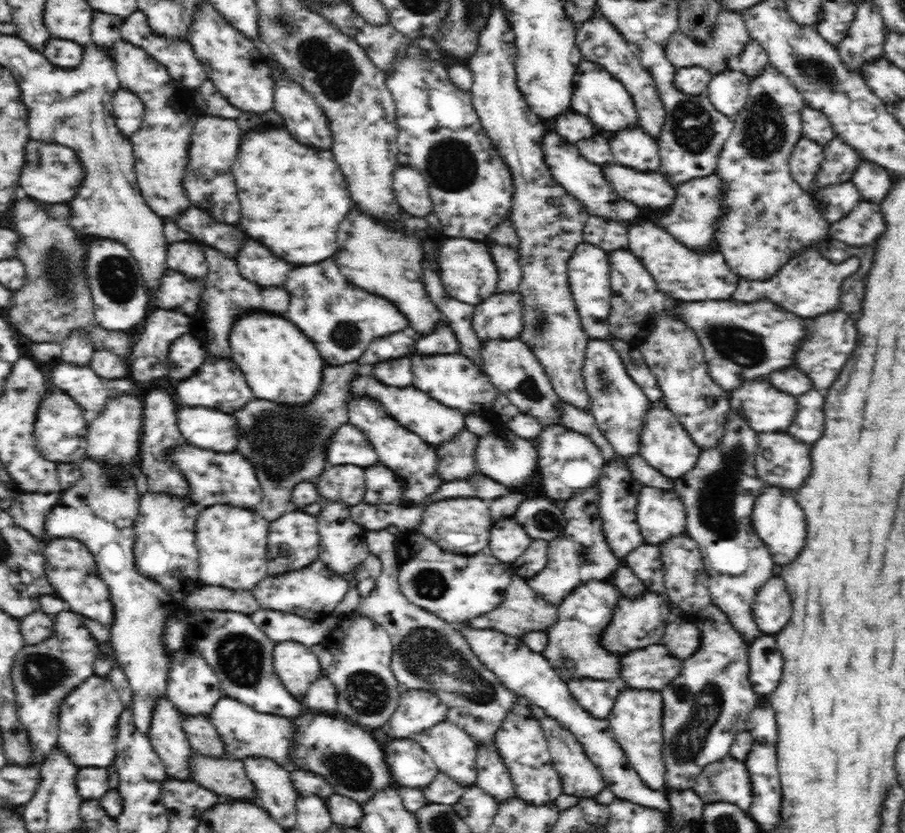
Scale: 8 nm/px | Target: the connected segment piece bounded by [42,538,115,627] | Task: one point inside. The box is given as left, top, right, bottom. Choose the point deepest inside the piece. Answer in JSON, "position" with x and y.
{"position":[70,567]}

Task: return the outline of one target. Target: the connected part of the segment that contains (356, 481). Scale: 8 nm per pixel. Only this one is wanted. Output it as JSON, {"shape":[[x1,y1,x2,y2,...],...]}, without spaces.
{"shape":[[352,464,332,466,315,485,318,486,316,491,323,503,356,506,365,497,365,468]]}

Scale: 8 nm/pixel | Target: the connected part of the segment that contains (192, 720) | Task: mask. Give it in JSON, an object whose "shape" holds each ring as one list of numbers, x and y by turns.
{"shape":[[184,716,182,729,193,752,218,758,225,757,225,747,220,735,207,717]]}

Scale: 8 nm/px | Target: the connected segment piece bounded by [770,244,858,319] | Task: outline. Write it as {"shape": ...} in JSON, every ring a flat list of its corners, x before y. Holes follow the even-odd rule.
{"shape":[[818,244,796,255,796,258,791,258,790,262,784,264,778,274,770,279,770,284,772,284,770,286,770,292,772,292,770,300,780,304,784,310,805,319,836,310,840,306,840,282,846,276,854,274,854,270,858,270,856,258,848,258,844,264,832,264,820,255,817,248],[816,270,818,270,818,282,816,282],[816,284,818,284,818,294,816,294],[776,294,780,294,780,298]]}

